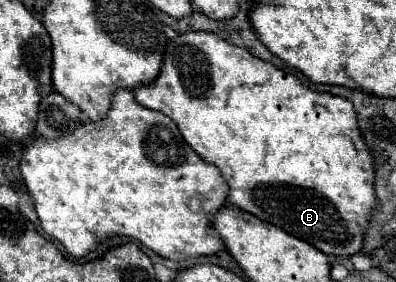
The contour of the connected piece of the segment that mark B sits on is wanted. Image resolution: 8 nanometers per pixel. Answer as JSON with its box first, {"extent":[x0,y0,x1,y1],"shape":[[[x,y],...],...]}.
{"extent":[134,32,378,258],"shape":[[[186,32],[186,34],[180,34],[174,42],[170,42],[168,48],[166,48],[166,54],[164,54],[164,64],[162,64],[160,76],[152,84],[136,88],[134,96],[144,108],[158,110],[158,112],[170,116],[176,122],[178,130],[182,132],[184,140],[190,144],[190,148],[200,158],[204,158],[208,164],[214,164],[222,172],[224,180],[230,186],[228,200],[230,200],[232,206],[238,206],[240,210],[254,214],[258,218],[262,218],[264,222],[270,222],[270,224],[302,238],[304,242],[312,244],[314,248],[318,248],[320,252],[324,252],[328,256],[348,258],[348,256],[354,256],[362,250],[364,232],[368,228],[372,212],[378,208],[378,198],[376,198],[376,192],[374,192],[374,156],[370,154],[368,146],[364,144],[364,138],[362,138],[362,132],[360,132],[360,126],[358,126],[356,110],[348,100],[344,100],[340,96],[326,94],[326,92],[314,92],[308,86],[304,86],[296,76],[284,74],[274,64],[268,64],[268,62],[252,56],[244,48],[228,44],[226,40],[222,40],[220,36],[216,36],[212,32]]]}

